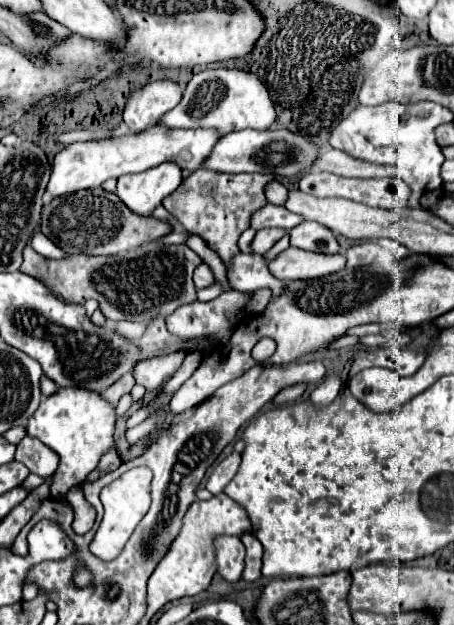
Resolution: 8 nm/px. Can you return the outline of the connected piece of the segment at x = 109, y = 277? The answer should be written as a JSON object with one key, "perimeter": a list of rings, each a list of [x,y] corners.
{"perimeter":[[[153,241],[153,243],[145,243],[145,245],[141,245],[133,251],[127,251],[123,255],[109,255],[109,257],[67,255],[63,259],[47,259],[47,257],[39,255],[37,251],[33,251],[31,245],[27,245],[25,251],[23,251],[23,257],[25,259],[23,259],[21,271],[29,273],[31,277],[45,283],[51,289],[53,295],[57,295],[59,299],[63,299],[67,303],[85,303],[87,299],[95,299],[99,303],[101,313],[111,321],[123,321],[123,319],[125,321],[145,321],[145,319],[151,319],[145,333],[143,333],[143,337],[137,341],[137,347],[141,349],[141,359],[139,361],[189,349],[187,339],[175,337],[165,327],[165,317],[169,313],[173,313],[177,307],[181,307],[185,303],[193,303],[197,299],[197,289],[195,289],[191,277],[193,277],[195,267],[201,265],[203,261],[187,245],[165,245],[161,241]]]}

